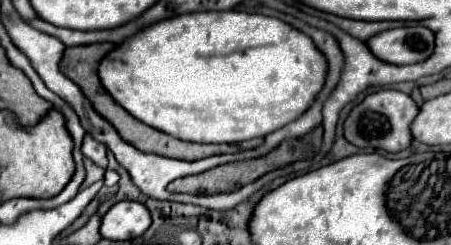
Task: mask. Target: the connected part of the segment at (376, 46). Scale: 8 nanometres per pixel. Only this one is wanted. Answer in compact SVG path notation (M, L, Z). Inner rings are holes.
M398 27L374 35L366 45L386 63L408 65L430 57L434 51L434 33L426 27Z

